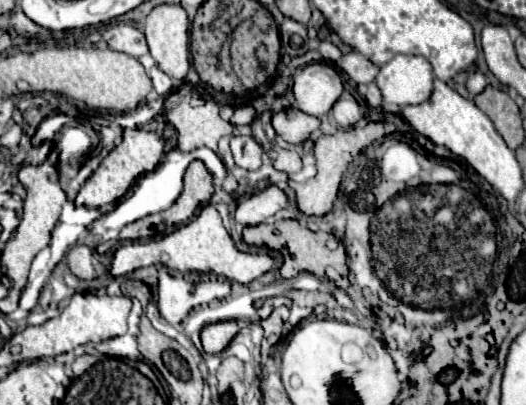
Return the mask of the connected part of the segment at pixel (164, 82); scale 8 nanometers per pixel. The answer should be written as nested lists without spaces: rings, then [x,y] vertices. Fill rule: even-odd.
[[[153,67],[151,71],[149,71],[149,77],[151,77],[151,81],[153,81],[153,89],[159,93],[159,95],[167,95],[169,91],[171,91],[171,79],[159,69],[159,67]]]

